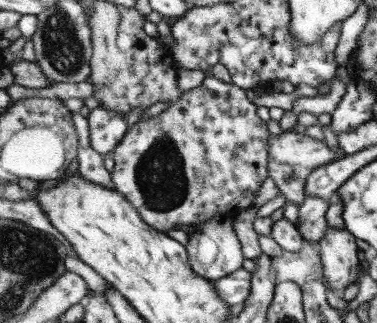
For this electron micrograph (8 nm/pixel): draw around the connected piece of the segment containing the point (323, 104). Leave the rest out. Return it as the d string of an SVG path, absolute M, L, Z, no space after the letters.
M335 77L332 80L330 92L326 95L315 95L314 97L299 97L292 107L296 116L303 112L311 112L313 114L327 114L332 113L343 97L346 95L348 85Z

